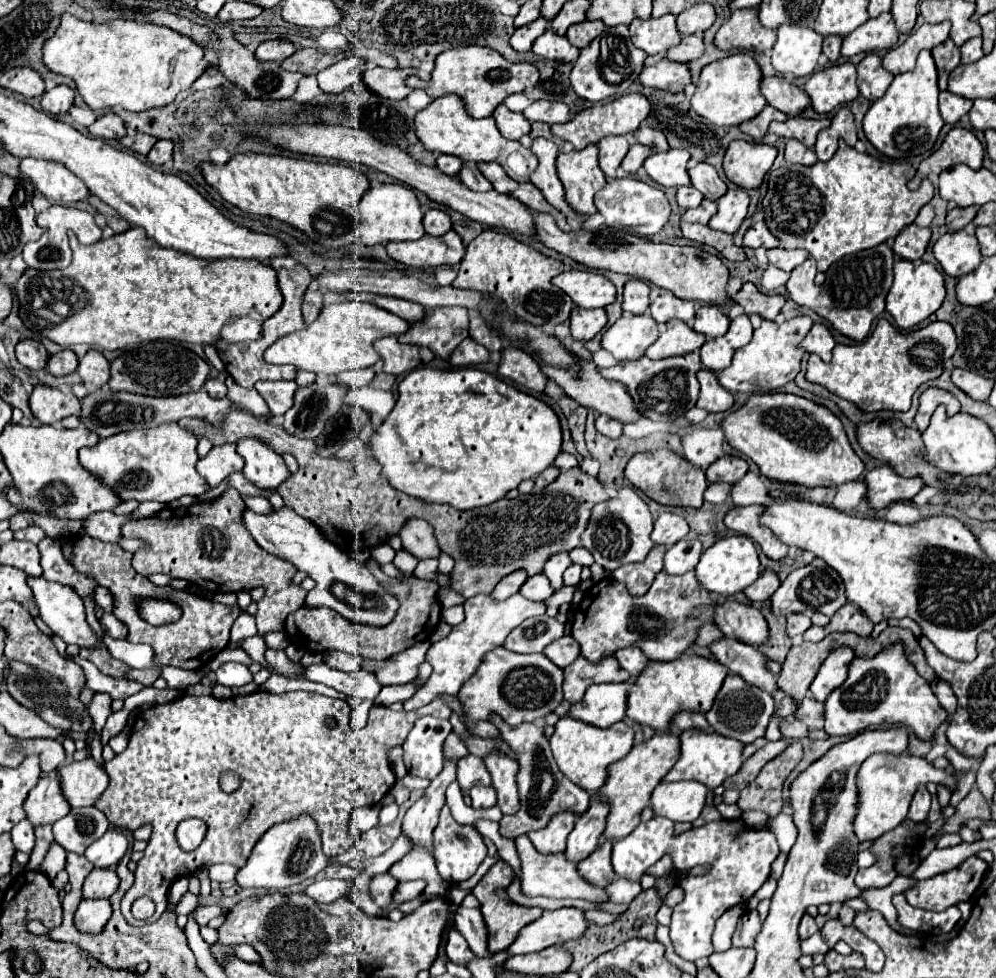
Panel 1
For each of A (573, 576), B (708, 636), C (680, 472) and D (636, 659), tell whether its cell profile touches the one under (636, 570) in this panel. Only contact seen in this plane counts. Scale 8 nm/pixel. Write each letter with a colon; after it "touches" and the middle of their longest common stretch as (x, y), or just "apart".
A: apart
B: apart
C: apart
D: apart

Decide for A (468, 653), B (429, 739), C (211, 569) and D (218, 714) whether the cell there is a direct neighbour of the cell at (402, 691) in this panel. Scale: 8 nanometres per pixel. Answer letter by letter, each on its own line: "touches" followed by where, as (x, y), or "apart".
A: touches (412, 694)
B: apart
C: apart
D: touches (383, 705)

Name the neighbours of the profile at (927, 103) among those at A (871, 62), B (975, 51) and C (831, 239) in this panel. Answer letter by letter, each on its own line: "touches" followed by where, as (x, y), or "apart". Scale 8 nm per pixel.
A: touches (885, 91)
B: apart
C: touches (897, 159)

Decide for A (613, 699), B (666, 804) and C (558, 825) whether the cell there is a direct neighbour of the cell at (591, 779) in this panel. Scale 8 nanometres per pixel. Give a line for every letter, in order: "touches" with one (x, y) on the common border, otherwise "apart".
A: touches (593, 724)
B: apart
C: apart

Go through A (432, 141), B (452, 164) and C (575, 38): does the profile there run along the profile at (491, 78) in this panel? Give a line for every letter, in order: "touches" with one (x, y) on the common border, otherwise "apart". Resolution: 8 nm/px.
A: touches (465, 105)
B: apart
C: apart

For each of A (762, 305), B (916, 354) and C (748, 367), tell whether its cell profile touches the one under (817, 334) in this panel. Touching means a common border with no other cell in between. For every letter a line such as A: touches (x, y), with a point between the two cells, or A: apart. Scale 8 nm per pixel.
A: apart
B: touches (821, 357)
C: touches (803, 339)

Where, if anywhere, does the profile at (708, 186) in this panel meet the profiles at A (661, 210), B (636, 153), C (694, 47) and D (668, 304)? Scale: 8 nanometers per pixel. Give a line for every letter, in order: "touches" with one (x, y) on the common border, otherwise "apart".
A: apart
B: apart
C: apart
D: apart

